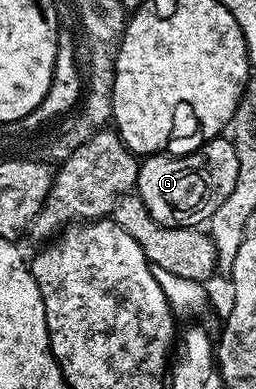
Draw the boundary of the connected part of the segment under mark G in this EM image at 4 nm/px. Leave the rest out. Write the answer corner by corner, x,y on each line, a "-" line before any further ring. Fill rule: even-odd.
215,138
201,146
203,148
187,156
159,154
147,156
139,163
136,193
158,224
184,228
205,225
212,214
220,210
221,203
233,193
239,169
233,139

